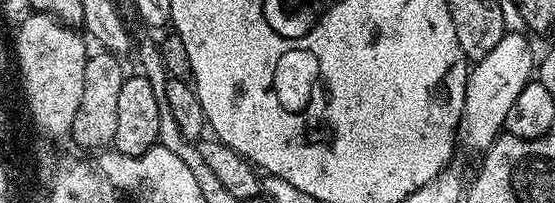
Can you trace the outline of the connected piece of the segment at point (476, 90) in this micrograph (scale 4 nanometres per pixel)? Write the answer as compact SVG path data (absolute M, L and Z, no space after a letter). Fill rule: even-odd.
M507 33L500 45L488 53L488 57L477 60L466 76L466 100L460 124L460 143L466 147L485 149L503 134L508 109L516 105L520 93L531 82L536 71L536 54L530 48L527 36L522 33Z

